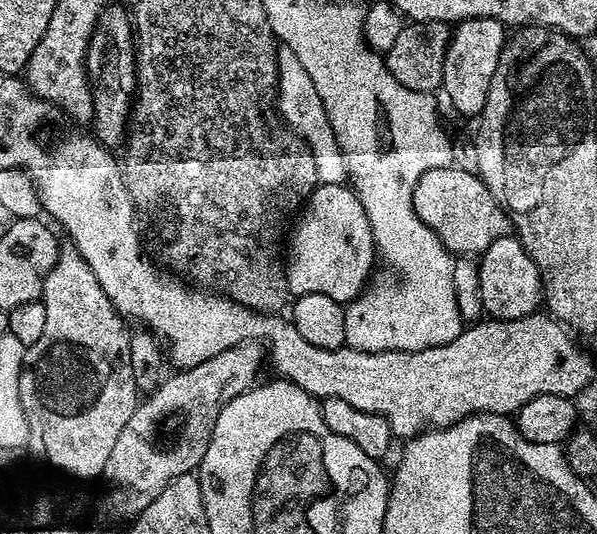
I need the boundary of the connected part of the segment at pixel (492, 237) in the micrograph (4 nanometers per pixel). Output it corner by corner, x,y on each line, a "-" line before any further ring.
458,167
430,170
428,174
424,174
420,178
420,182
416,182
414,213
437,234
440,242
450,253
458,256
481,254
488,250
488,246
492,246
492,242
511,235
512,220
506,209
488,190
488,186
482,181
481,176
473,171
465,172
464,169

